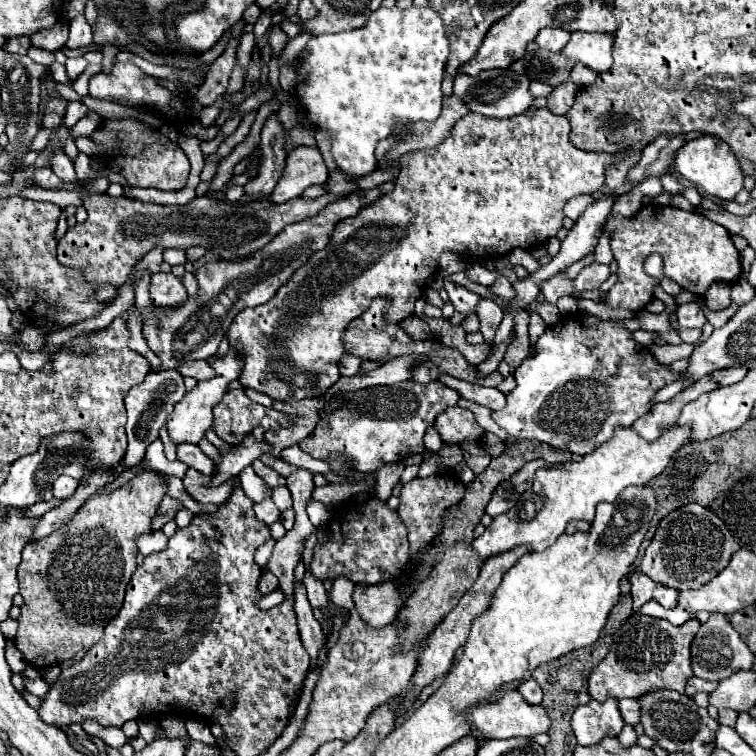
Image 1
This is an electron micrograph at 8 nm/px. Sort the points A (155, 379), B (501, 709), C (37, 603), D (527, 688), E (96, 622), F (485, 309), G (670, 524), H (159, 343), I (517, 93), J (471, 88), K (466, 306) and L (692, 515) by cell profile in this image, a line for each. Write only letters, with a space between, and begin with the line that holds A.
A
B
C E
D
F
G L
H
I J
K

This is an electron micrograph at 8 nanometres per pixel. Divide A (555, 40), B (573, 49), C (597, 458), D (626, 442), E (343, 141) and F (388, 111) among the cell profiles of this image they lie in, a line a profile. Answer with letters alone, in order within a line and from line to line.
A
B
C D
E F

